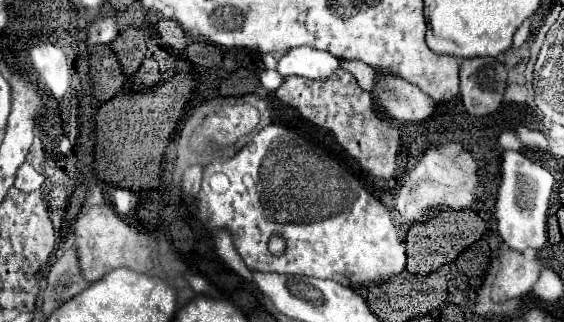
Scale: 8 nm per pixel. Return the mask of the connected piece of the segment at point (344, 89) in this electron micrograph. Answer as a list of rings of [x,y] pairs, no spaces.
[[[336,70],[330,78],[322,82],[312,82],[300,76],[286,76],[282,86],[274,92],[278,100],[300,110],[300,114],[312,124],[332,132],[336,142],[358,160],[360,168],[376,178],[392,178],[396,170],[396,152],[400,144],[400,132],[394,120],[388,118],[386,112],[378,112],[374,100],[368,92],[364,92],[352,74],[346,70]]]

